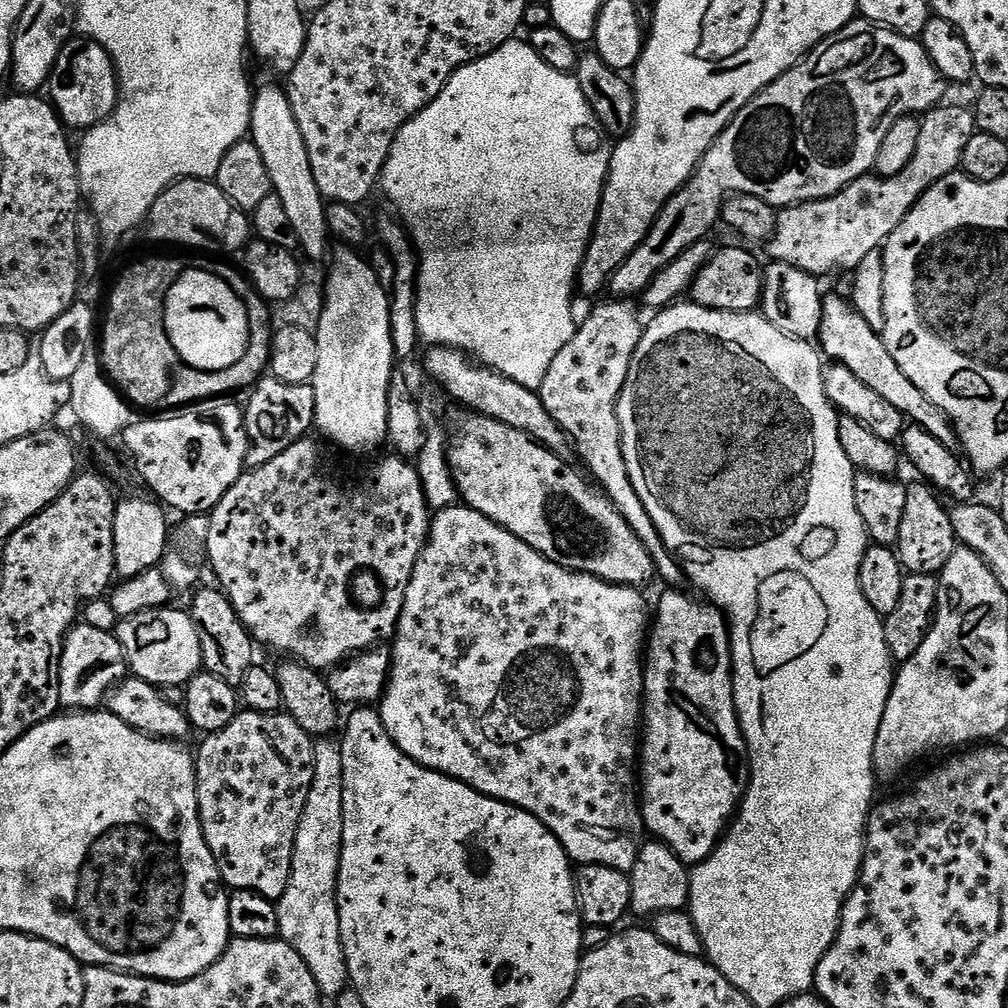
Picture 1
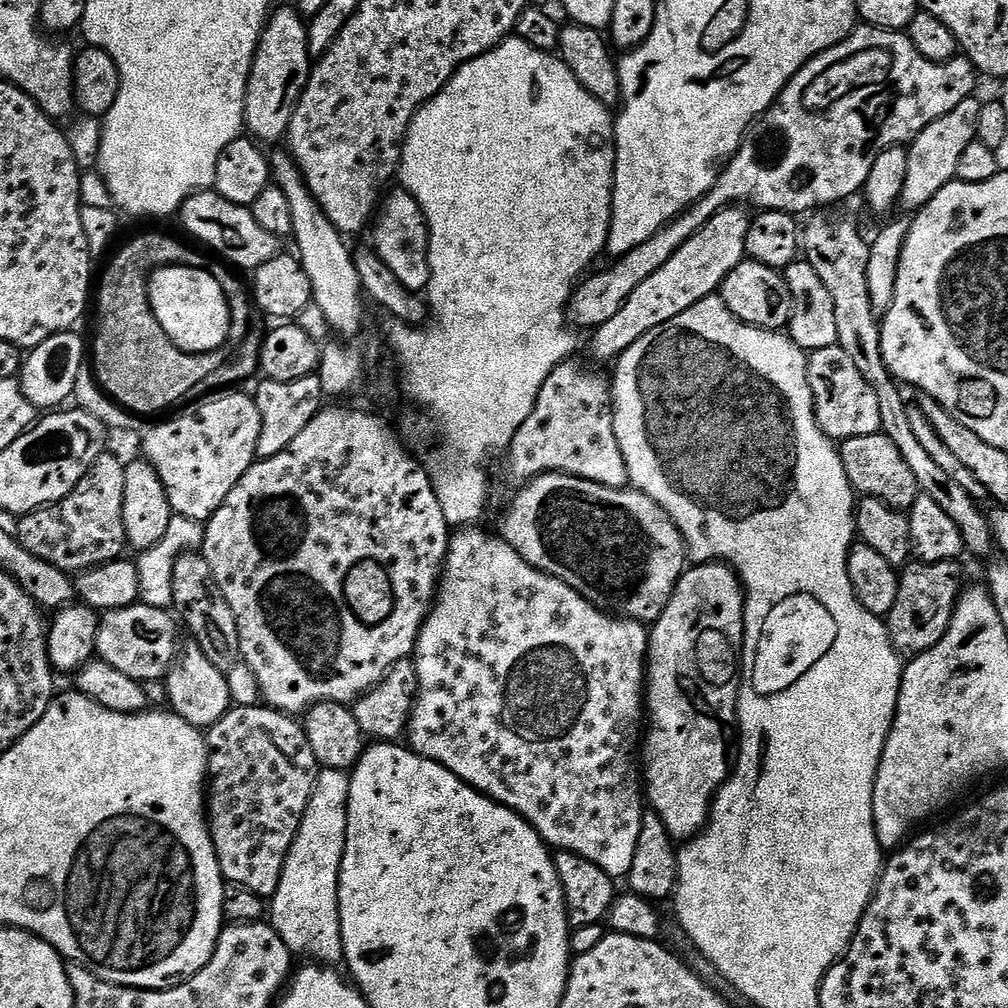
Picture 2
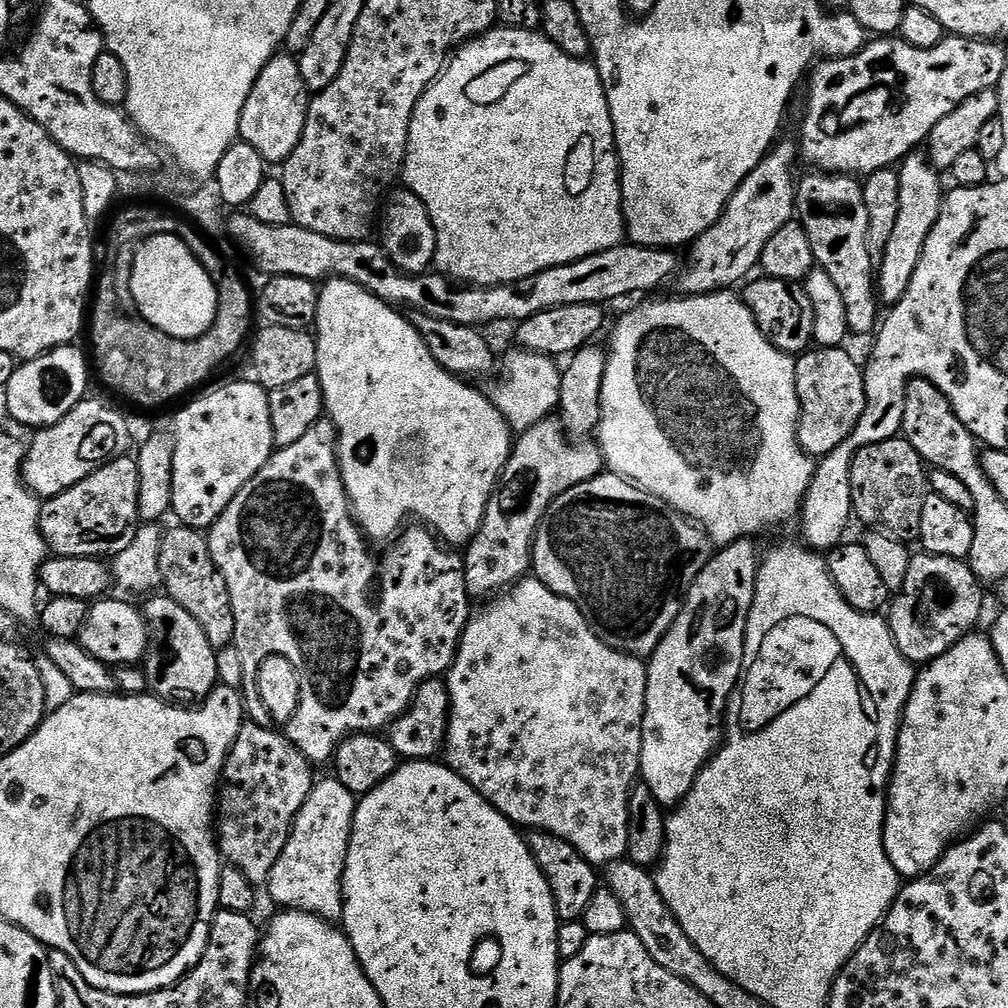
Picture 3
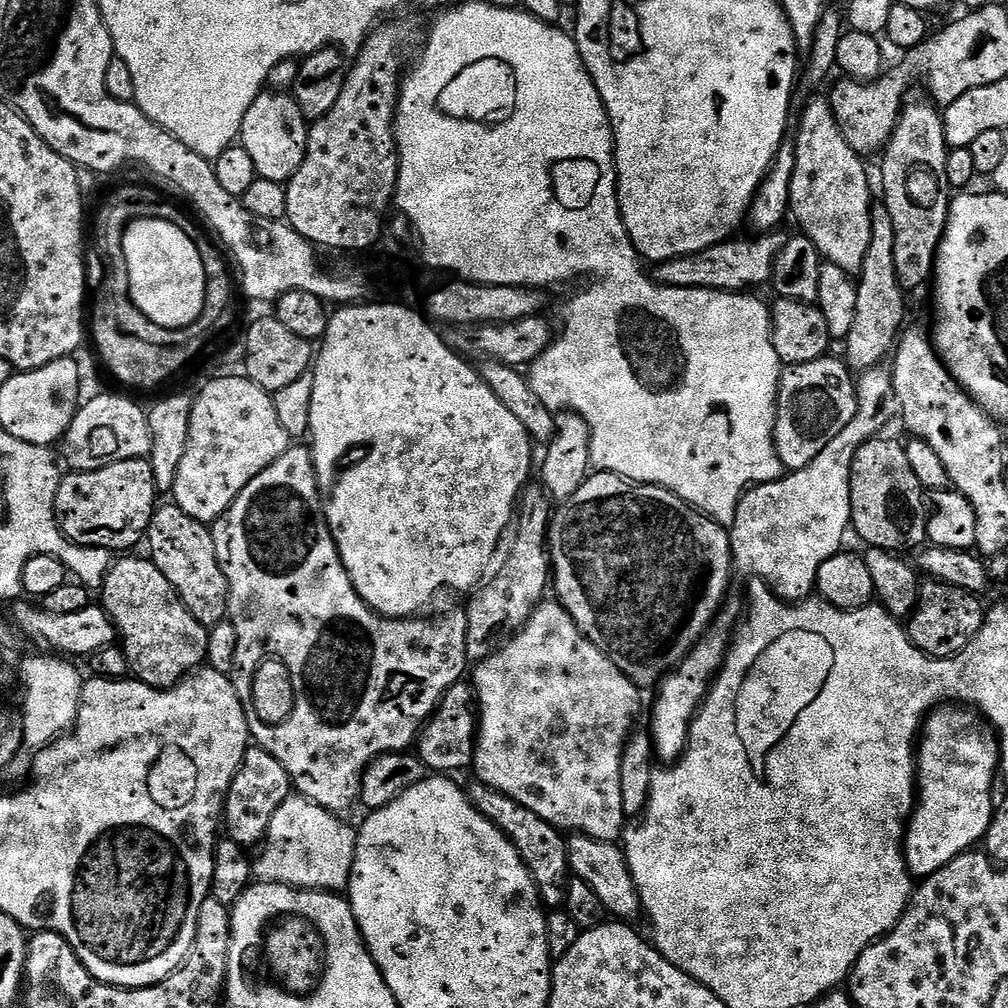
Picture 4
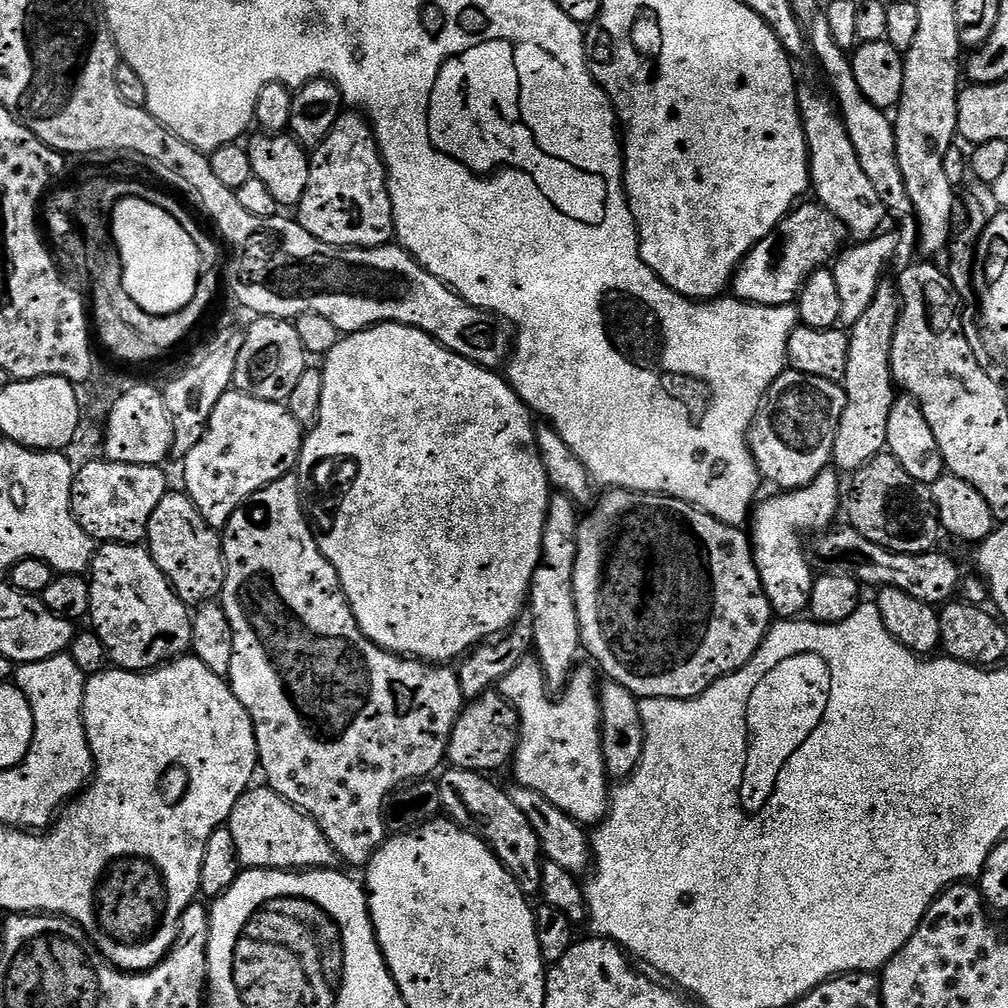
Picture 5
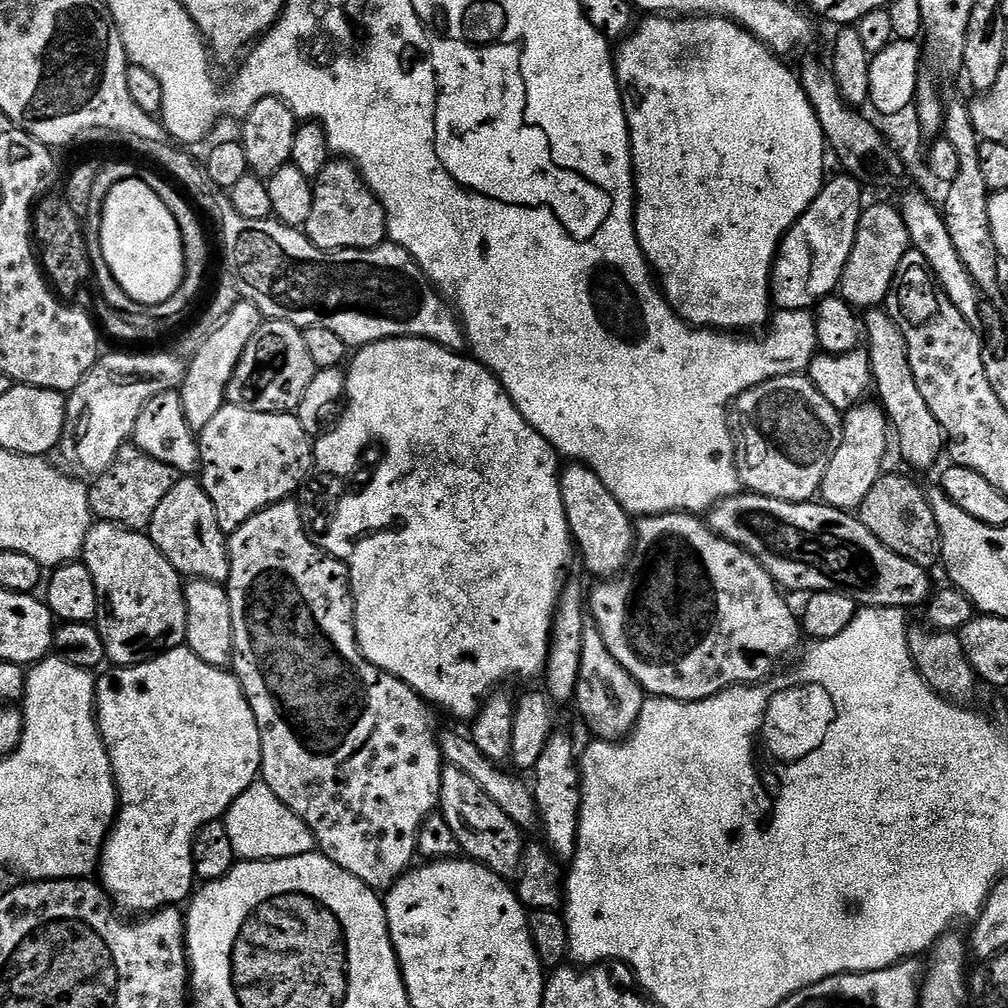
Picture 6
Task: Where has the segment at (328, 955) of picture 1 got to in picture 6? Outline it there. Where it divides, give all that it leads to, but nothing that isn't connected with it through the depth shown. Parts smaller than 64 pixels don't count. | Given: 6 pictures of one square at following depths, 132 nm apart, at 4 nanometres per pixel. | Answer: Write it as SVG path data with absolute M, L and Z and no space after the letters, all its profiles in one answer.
M257 782L246 789L235 802L228 807L227 812L222 817L226 830L230 834L230 842L234 842L234 850L241 861L249 860L285 860L286 858L298 858L305 856L307 852L316 848L316 837L262 782Z

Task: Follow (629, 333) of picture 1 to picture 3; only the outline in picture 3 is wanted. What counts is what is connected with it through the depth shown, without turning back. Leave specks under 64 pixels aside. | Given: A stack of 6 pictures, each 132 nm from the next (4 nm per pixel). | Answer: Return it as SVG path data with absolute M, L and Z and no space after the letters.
M556 418L539 420L537 424L530 426L515 437L510 458L500 471L500 481L496 483L496 489L492 491L492 497L486 506L482 526L462 552L469 597L492 598L525 579L532 566L532 543L550 502L554 502L554 498L558 498L566 490L587 480L593 480L605 471L604 454L600 451L599 443L572 442L576 444L568 444L568 440L570 441L569 433L563 423Z

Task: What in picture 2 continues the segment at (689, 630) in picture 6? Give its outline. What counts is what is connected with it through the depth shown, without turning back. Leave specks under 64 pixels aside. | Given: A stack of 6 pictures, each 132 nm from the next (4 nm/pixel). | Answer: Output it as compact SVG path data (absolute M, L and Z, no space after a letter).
M546 472L542 476L535 476L517 492L520 493L513 498L512 505L509 506L508 513L504 516L502 538L515 552L522 554L522 558L526 558L526 562L530 562L530 566L566 582L566 586L578 590L578 594L587 598L595 608L626 620L639 620L641 624L648 626L660 617L662 610L666 610L676 589L676 584L680 581L680 575L686 571L686 563L684 564L686 549L678 526L672 521L670 514L666 514L666 510L662 510L662 506L658 506L658 502L651 500L645 492L637 492L628 488L607 488L577 476L567 476L564 472Z

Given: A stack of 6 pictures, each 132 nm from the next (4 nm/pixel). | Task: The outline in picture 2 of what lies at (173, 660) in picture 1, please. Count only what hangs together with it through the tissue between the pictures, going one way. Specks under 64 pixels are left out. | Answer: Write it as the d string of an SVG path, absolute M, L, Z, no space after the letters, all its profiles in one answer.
M143 602L103 613L100 629L96 631L96 651L99 659L114 666L114 670L122 670L122 674L141 682L164 680L178 647L175 623L177 624L177 621L171 611Z

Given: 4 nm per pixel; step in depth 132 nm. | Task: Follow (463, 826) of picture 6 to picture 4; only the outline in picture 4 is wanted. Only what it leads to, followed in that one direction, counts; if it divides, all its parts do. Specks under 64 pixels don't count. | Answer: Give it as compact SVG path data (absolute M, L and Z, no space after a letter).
M472 782L472 785L467 785L466 791L473 806L494 826L498 826L498 830L502 830L502 834L506 834L506 838L510 838L518 850L522 862L530 870L532 881L536 883L541 905L548 910L563 909L568 882L572 876L565 833L538 818L534 810L526 810L526 806L514 802L514 798L506 798L506 794L495 792L490 786Z

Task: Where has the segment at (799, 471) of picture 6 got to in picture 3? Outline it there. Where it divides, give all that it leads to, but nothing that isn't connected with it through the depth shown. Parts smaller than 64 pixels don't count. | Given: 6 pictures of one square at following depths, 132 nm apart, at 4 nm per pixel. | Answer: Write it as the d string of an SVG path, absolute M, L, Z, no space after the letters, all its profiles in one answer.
M813 347L796 360L796 389L800 403L800 421L796 441L800 449L813 458L830 455L839 444L852 435L862 410L866 408L864 369L843 347Z

